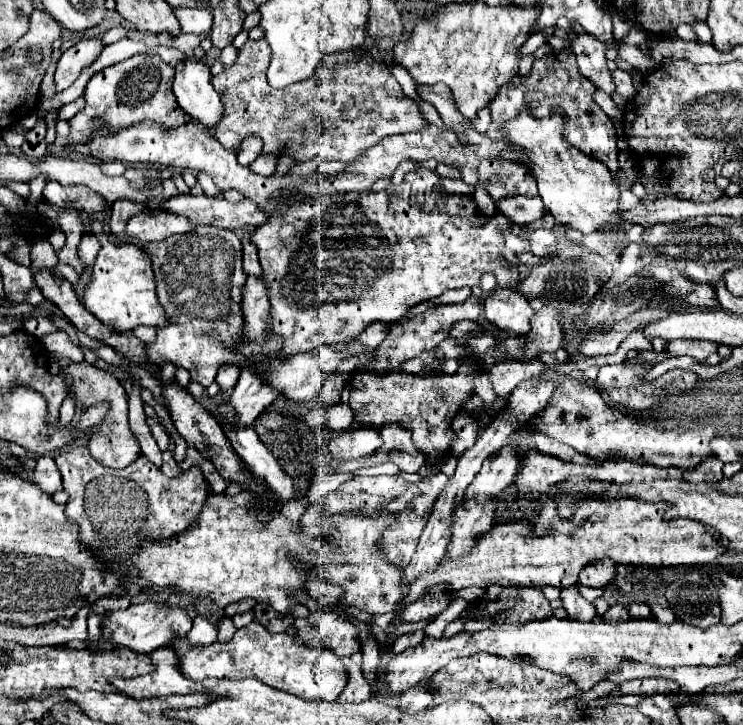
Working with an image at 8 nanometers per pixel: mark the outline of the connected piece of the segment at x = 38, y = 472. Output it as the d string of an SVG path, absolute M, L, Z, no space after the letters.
M43 455L37 459L37 465L33 469L33 483L39 485L45 493L55 493L57 489L63 487L63 481L61 481L61 473L57 471L57 465L53 461L53 457L49 455Z

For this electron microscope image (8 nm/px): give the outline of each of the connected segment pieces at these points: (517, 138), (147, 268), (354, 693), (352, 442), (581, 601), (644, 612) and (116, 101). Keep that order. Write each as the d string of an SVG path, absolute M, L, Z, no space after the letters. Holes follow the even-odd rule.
M527 105L521 113L503 125L503 135L507 135L505 143L511 147L519 147L519 151L503 149L501 157L509 161L523 163L537 181L539 195L545 207L553 213L555 221L565 223L581 233L593 231L623 231L621 243L617 249L625 249L629 243L643 243L643 227L631 225L615 215L619 205L619 185L611 177L611 171L601 165L601 161L587 157L577 147L563 139L565 113L553 111L549 117L533 117L531 107Z
M107 237L101 239L101 251L97 255L95 267L93 267L93 279L85 287L83 305L105 325L113 325L117 331L131 331L139 325L149 327L165 327L169 323L163 307L157 301L155 291L155 277L149 253L141 249L139 245L121 245L115 247L107 241Z
M345 657L343 661L345 661L347 669L349 669L349 685L341 693L341 699L347 701L347 703L363 703L363 701L367 701L371 697L371 687L365 681L359 663L351 661L349 657Z
M360 428L332 438L328 449L333 459L350 460L372 454L382 446L382 443L380 434L375 430ZM337 449L342 451L338 452Z
M575 583L571 587L563 587L559 599L561 599L569 617L575 617L579 621L591 621L597 615L593 603L589 603L585 597L581 597L579 583Z
M633 603L629 606L629 615L633 619L647 619L647 617L651 617L651 611L645 603Z
M133 55L117 65L111 65L95 73L85 87L87 105L69 121L69 143L62 148L85 144L94 130L93 117L103 119L113 131L119 131L121 127L129 127L141 121L155 121L169 129L177 127L177 121L187 123L189 115L177 105L177 99L171 91L173 73L173 67L167 65L159 55Z

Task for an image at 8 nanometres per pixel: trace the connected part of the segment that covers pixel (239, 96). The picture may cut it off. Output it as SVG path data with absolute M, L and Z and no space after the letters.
M249 39L245 47L239 51L235 65L211 79L223 105L227 105L227 115L221 117L221 121L217 123L215 137L219 143L223 143L233 151L239 151L237 143L241 143L247 135L257 135L263 139L263 153L291 155L297 161L307 161L313 159L315 155L321 155L327 161L331 159L355 161L369 147L377 145L385 137L417 133L427 129L429 125L427 119L421 115L419 105L403 93L401 85L391 75L391 71L383 63L371 59L369 55L365 57L357 57L351 53L325 55L313 77L299 81L297 85L289 85L285 89L273 89L267 83L265 71L269 67L269 57L271 57L271 47L267 45L265 39L259 41Z

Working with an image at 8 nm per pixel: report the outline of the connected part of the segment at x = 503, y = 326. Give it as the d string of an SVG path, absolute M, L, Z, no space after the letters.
M495 289L483 303L485 317L499 331L509 331L513 335L529 331L529 319L533 309L525 297L515 289Z

